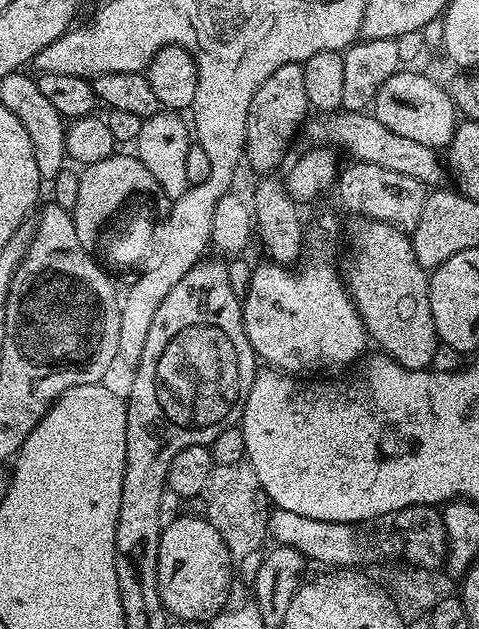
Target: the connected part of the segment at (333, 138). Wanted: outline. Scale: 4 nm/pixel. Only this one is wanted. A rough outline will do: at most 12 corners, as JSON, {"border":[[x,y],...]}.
{"border":[[341,110],[316,131],[358,163],[445,186],[434,147],[398,137],[375,114]]}

